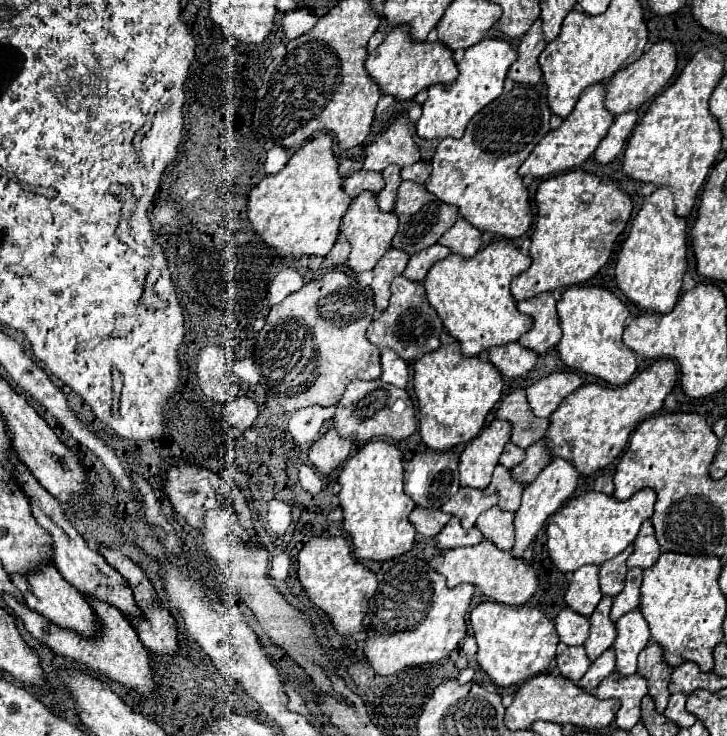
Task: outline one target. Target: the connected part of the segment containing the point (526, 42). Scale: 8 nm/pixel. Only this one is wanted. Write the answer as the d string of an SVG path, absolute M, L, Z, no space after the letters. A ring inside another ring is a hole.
M537 19L531 29L525 33L521 43L517 45L517 61L507 71L507 77L513 79L519 85L537 85L541 81L541 69L537 63L537 57L545 49L543 33L541 33L541 21Z

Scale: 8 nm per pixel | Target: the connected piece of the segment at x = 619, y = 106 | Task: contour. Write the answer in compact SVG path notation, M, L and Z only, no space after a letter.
M659 41L659 43L651 45L645 55L641 55L635 63L621 69L619 73L615 73L607 81L607 85L605 85L605 109L613 115L637 111L643 103L651 101L667 85L667 81L675 73L675 67L677 67L675 45L671 45L669 41Z

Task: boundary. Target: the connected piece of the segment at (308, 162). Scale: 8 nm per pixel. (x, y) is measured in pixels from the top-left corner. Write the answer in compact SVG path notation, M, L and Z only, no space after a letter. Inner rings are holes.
M321 133L301 145L289 163L275 175L267 175L247 195L247 219L263 243L273 247L279 257L311 257L331 251L339 237L339 225L351 205L337 173L337 159L331 151L333 141Z

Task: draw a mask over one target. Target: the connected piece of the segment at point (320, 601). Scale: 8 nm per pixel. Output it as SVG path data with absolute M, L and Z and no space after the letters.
M313 537L313 539L309 539L305 543L305 547L299 551L297 565L299 565L297 577L301 581L301 587L305 589L311 603L317 605L319 609L323 609L329 615L335 631L341 633L341 635L353 635L357 631L363 631L363 617L365 617L365 611L367 611L367 601L377 591L377 577L375 577L375 573L371 573L367 567L363 567L353 557L353 553L349 551L347 539L343 539L343 537Z

